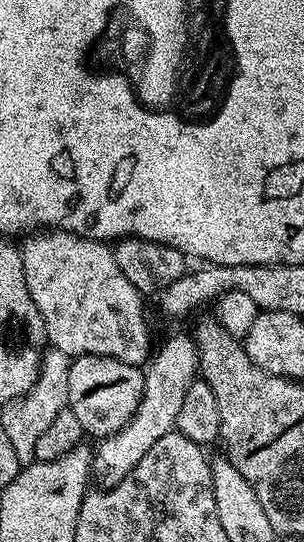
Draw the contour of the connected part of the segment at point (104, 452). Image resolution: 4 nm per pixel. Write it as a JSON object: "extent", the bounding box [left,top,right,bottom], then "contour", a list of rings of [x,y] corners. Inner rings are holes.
{"extent":[92,332,200,487],"contour":[[[187,332],[176,333],[164,341],[164,346],[157,348],[151,354],[144,369],[144,390],[138,403],[138,411],[120,431],[103,438],[100,446],[95,446],[92,454],[92,477],[97,486],[107,487],[117,485],[138,467],[138,459],[162,439],[162,435],[173,432],[176,428],[178,410],[182,408],[182,399],[186,391],[190,391],[192,382],[197,380],[200,364],[196,344],[192,342]]]}

